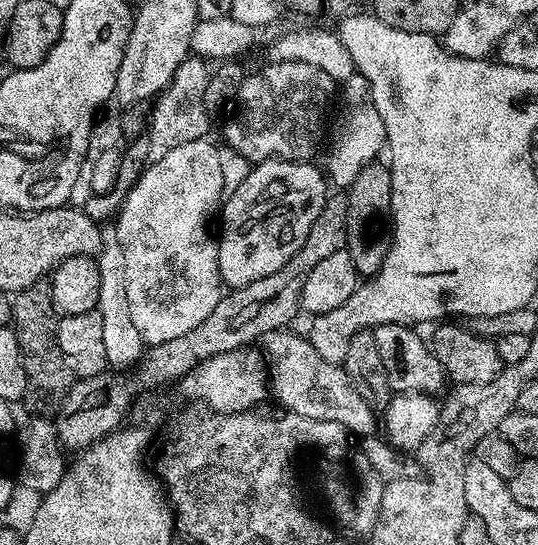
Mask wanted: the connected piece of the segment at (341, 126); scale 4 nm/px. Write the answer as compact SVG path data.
M353 75L342 86L343 114L335 125L335 130L330 130L327 149L327 165L325 164L325 176L332 186L346 191L365 171L365 167L376 160L375 157L385 149L387 136L385 135L385 123L381 123L381 115L377 115L375 105L371 102L371 95L367 88L367 80L358 75Z

